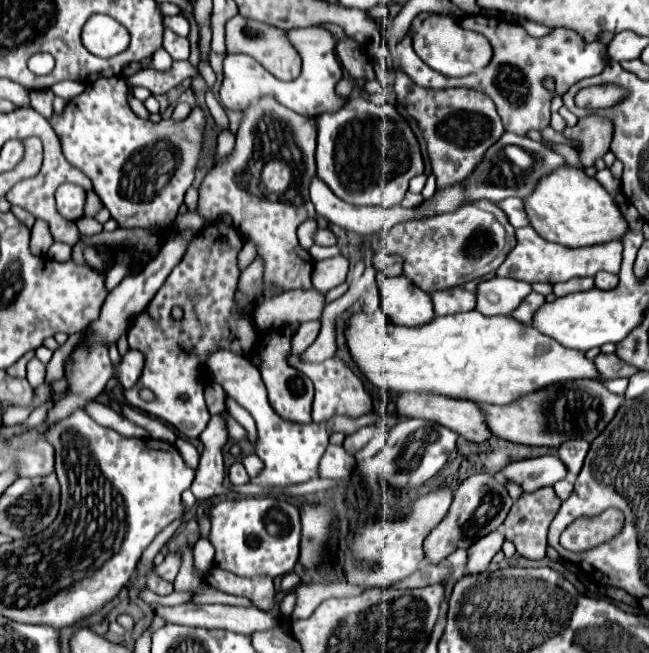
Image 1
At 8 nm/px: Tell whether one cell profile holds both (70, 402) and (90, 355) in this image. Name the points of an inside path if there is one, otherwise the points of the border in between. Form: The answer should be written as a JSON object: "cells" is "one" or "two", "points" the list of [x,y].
{"cells":"one","points":[[84,381]]}

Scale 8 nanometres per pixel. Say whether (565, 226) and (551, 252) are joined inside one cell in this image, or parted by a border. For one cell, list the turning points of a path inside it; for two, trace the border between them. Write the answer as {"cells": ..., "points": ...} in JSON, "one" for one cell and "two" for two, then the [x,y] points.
{"cells":"two","points":[[529,226],[532,226],[540,237],[552,243],[564,245],[564,247],[591,247],[597,244],[610,243],[613,240],[621,240]]}

